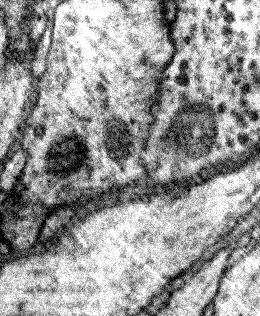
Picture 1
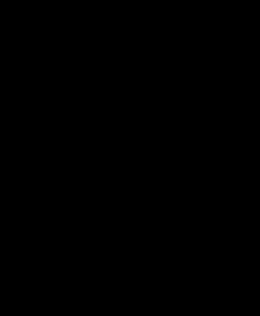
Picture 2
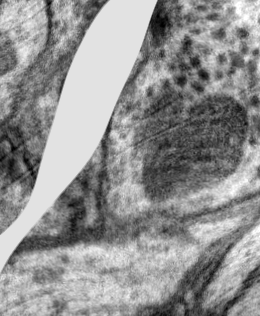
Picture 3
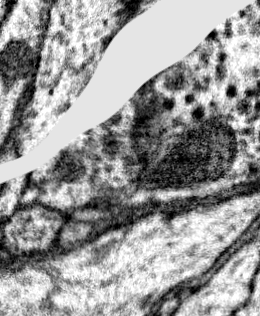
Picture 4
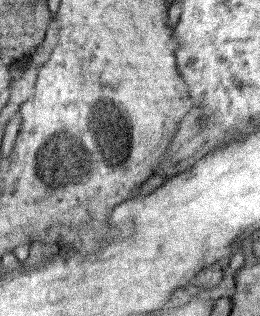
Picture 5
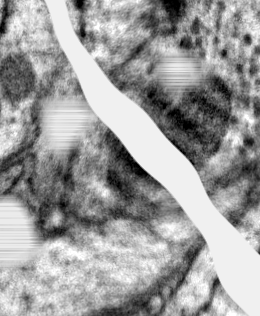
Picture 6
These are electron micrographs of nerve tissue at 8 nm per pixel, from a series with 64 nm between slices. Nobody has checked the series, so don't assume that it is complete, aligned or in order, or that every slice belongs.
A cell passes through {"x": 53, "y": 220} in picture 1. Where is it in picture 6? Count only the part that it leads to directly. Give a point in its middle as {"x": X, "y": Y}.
{"x": 54, "y": 223}

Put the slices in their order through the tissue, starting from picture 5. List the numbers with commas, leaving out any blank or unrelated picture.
5, 1, 4, 6, 3

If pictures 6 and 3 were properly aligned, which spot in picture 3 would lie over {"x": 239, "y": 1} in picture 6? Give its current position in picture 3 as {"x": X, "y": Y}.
{"x": 245, "y": 16}

